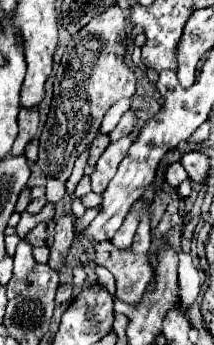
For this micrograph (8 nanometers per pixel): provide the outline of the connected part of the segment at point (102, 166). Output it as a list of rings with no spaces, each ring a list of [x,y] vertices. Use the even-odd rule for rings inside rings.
[[[132,131],[124,139],[108,145],[108,149],[100,155],[100,159],[98,159],[96,167],[94,167],[94,173],[90,175],[92,177],[92,191],[96,191],[96,193],[106,191],[108,183],[116,175],[116,169],[118,169],[120,161],[126,157],[126,151],[128,151],[130,143],[136,139],[136,135],[138,135],[138,131]]]

